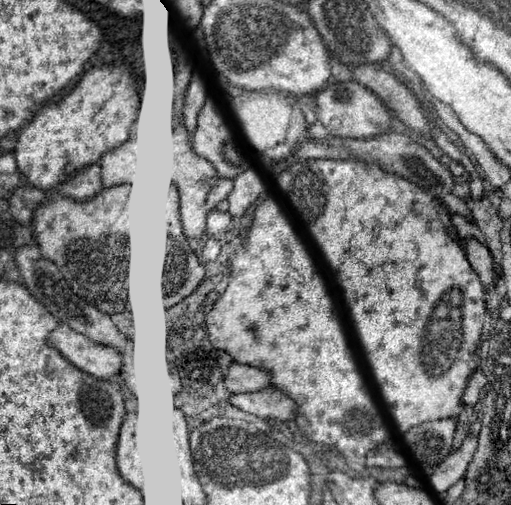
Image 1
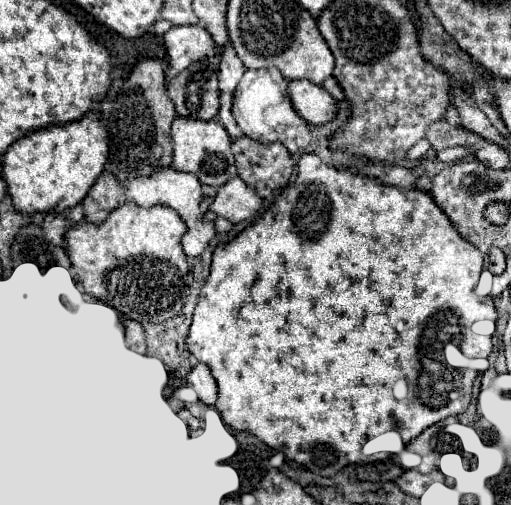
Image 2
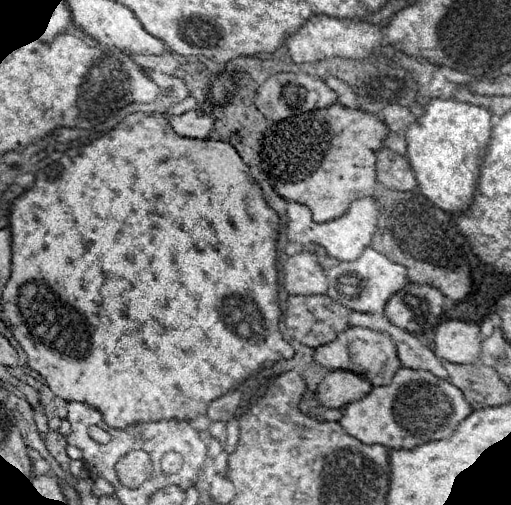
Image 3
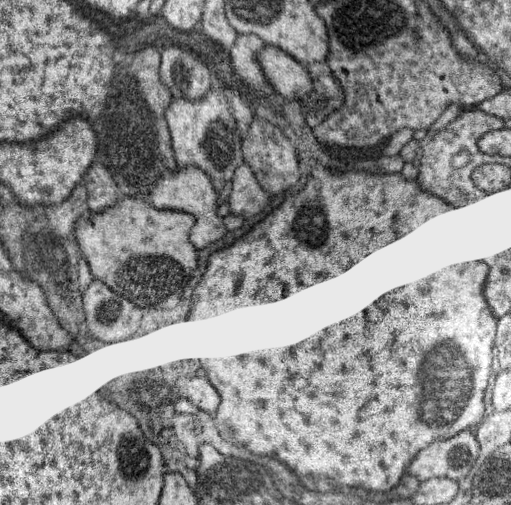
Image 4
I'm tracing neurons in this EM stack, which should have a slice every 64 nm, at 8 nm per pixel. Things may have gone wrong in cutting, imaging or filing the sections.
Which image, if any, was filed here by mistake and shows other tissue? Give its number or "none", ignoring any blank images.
none

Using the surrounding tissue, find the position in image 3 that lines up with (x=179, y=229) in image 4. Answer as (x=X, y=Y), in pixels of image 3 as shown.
(x=315, y=206)

